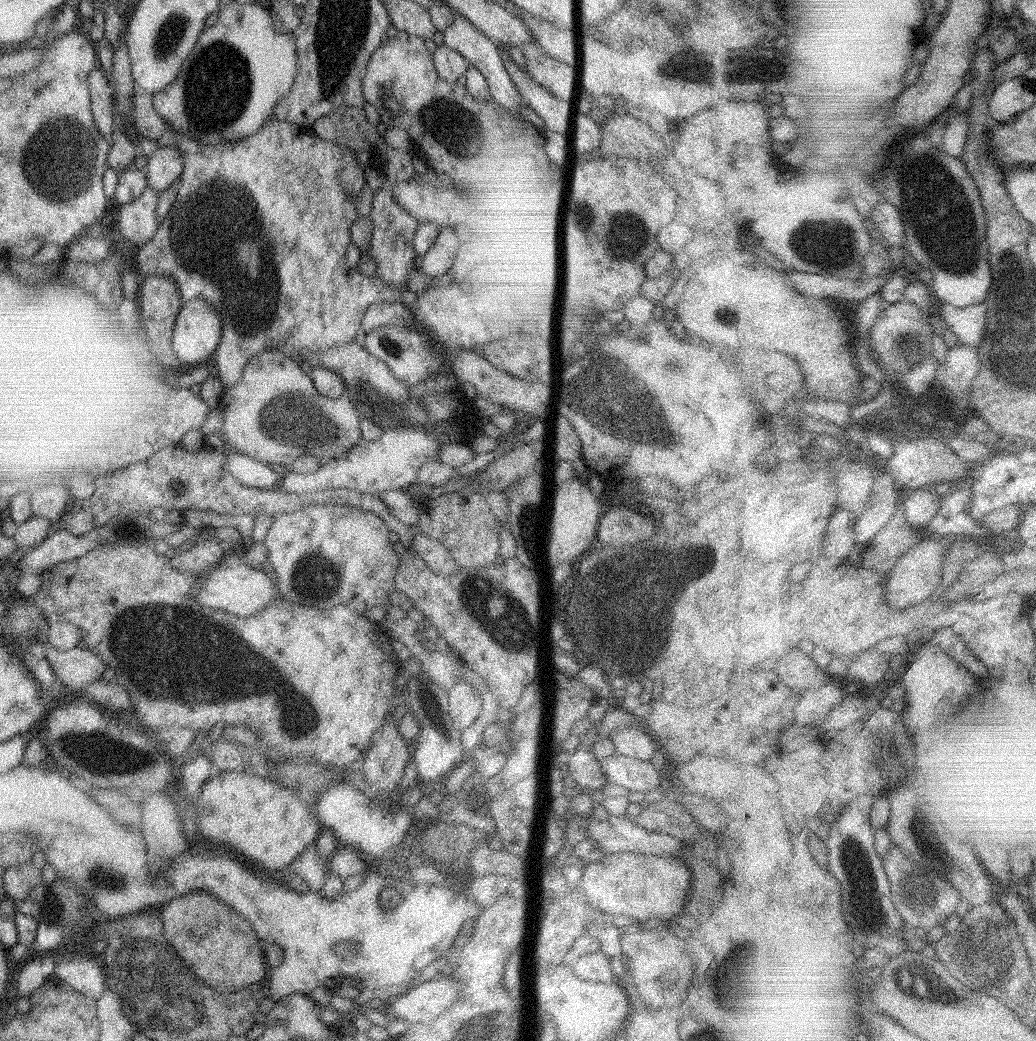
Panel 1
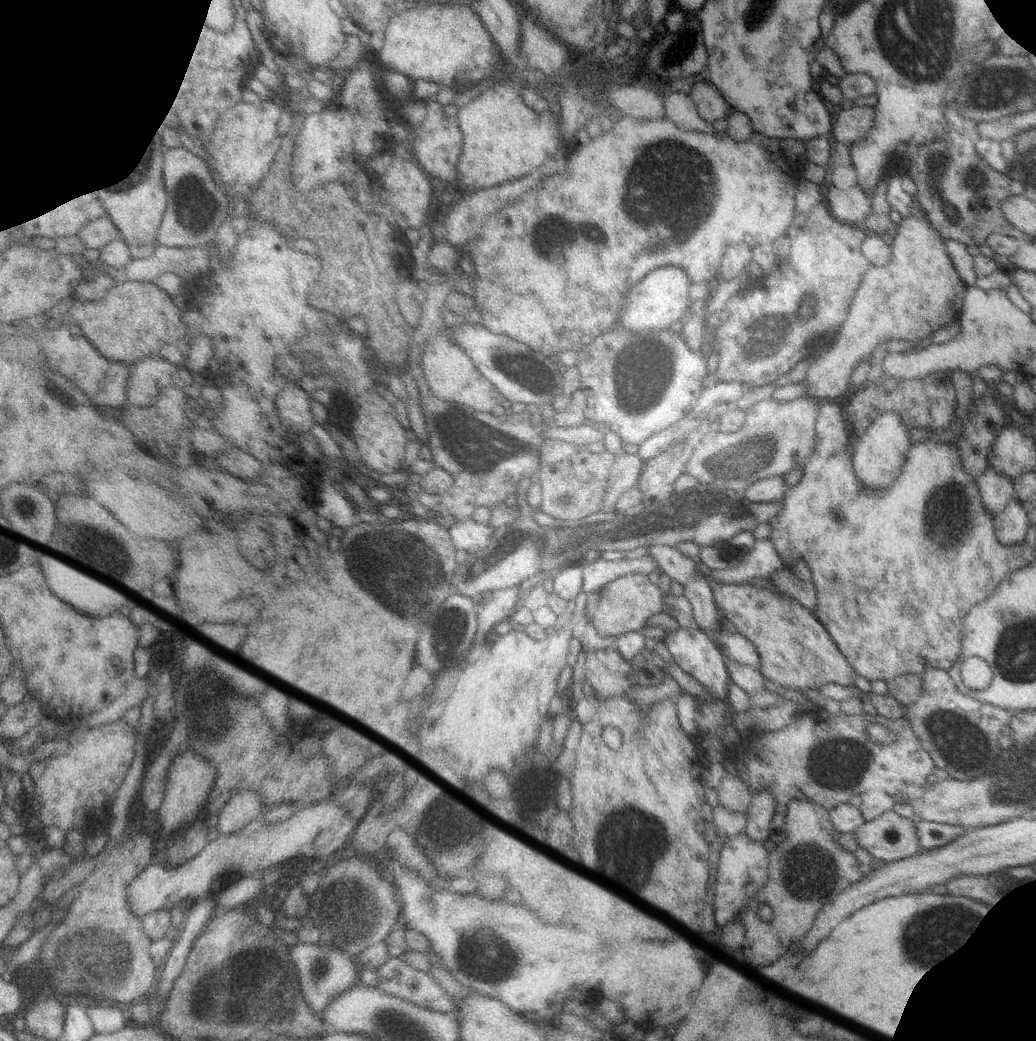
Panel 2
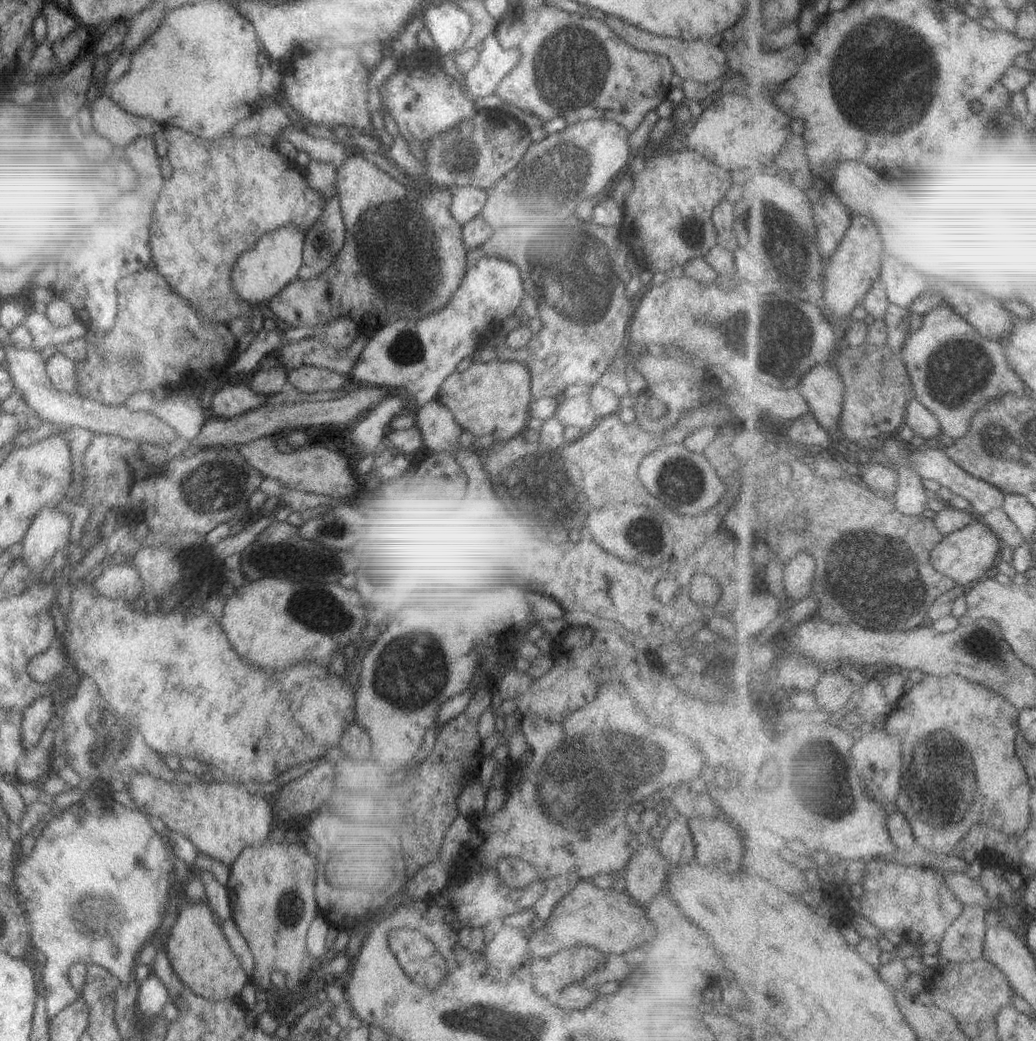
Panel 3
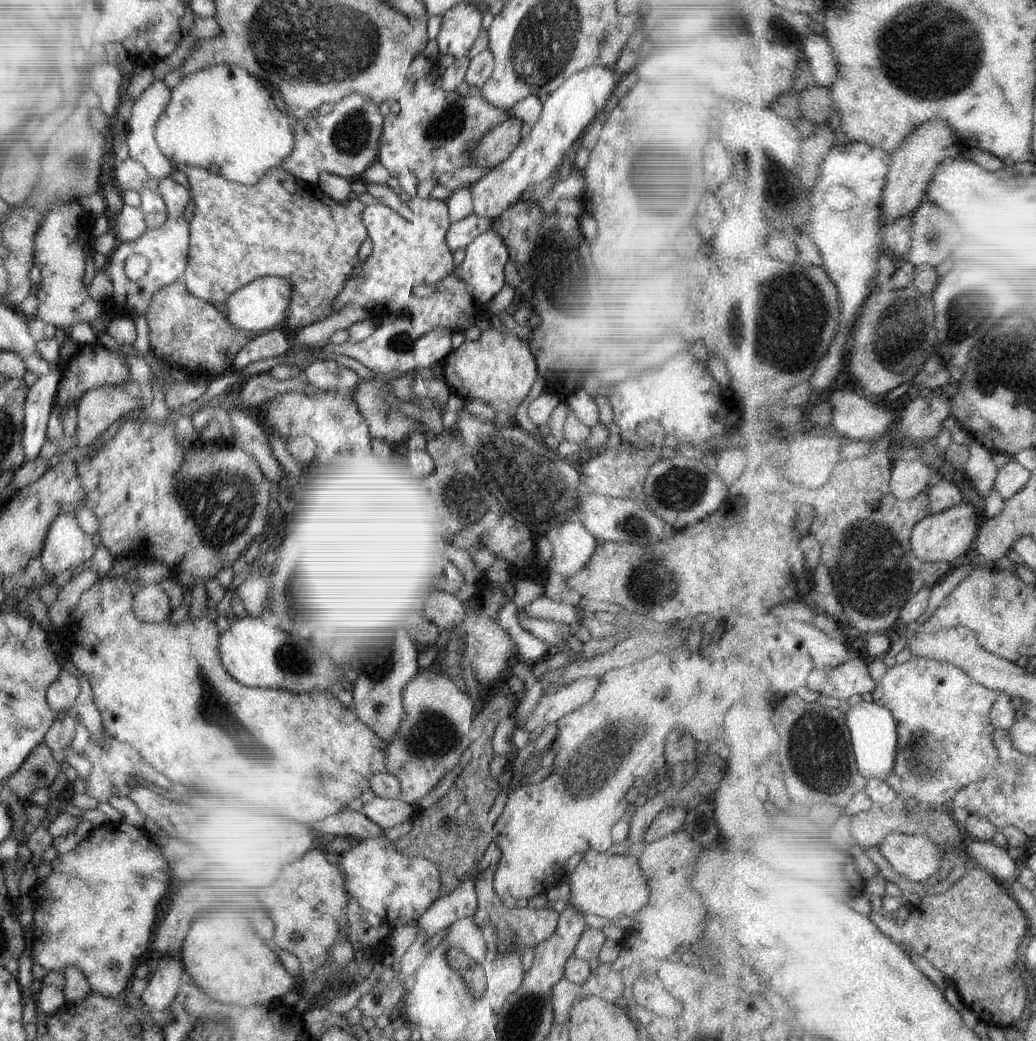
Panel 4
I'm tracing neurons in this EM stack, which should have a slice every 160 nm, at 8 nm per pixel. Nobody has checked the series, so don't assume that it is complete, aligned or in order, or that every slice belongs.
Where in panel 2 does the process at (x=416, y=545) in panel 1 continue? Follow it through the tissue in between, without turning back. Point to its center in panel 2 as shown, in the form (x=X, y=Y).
(x=553, y=451)

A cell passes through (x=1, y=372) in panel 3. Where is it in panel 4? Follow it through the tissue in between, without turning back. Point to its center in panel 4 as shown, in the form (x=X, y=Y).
(x=39, y=399)

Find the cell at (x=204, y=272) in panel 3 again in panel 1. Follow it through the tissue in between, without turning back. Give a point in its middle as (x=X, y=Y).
(x=266, y=228)

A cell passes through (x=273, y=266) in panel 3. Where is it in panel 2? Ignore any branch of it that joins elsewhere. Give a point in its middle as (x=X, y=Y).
(x=881, y=451)

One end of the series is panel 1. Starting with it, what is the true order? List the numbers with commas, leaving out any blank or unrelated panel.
1, 2, 4, 3

